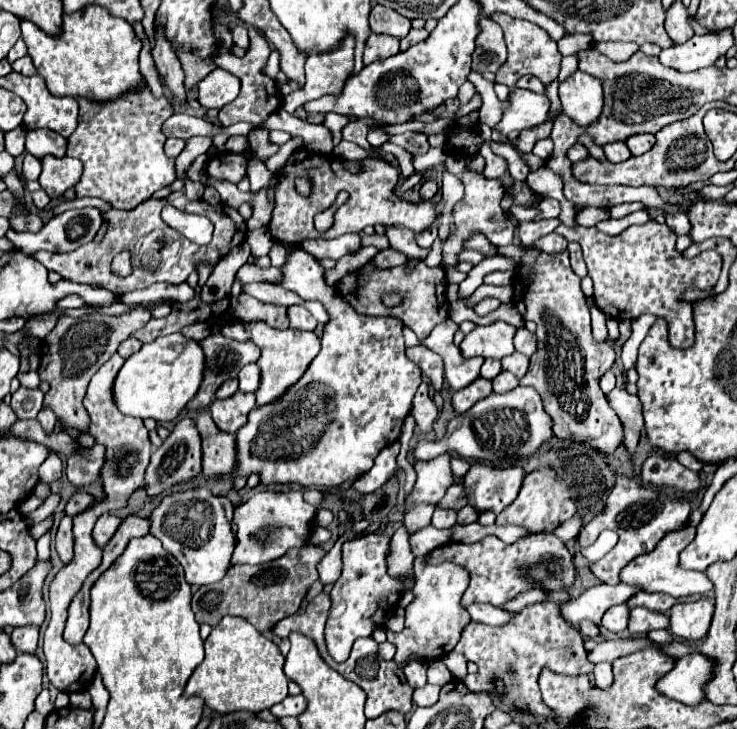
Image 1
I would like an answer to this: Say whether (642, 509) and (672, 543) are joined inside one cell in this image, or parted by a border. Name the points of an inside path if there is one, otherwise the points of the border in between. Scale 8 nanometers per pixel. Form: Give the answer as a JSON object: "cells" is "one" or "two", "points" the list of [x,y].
{"cells":"two","points":[[623,570],[637,556],[642,556],[655,550],[659,542],[669,532],[682,531],[688,525]]}

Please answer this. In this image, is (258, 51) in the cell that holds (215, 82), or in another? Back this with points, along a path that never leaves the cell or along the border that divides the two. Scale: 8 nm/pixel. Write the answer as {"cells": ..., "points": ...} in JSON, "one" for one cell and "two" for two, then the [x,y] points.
{"cells":"two","points":[[216,67],[227,70],[227,72],[234,74],[240,80],[240,92],[237,98],[233,100],[233,103],[227,104],[223,109],[220,109]]}

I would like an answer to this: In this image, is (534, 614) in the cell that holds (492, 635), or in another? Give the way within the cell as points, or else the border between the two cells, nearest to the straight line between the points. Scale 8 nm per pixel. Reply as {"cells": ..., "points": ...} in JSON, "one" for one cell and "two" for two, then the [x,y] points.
{"cells":"one","points":[[514,633]]}

